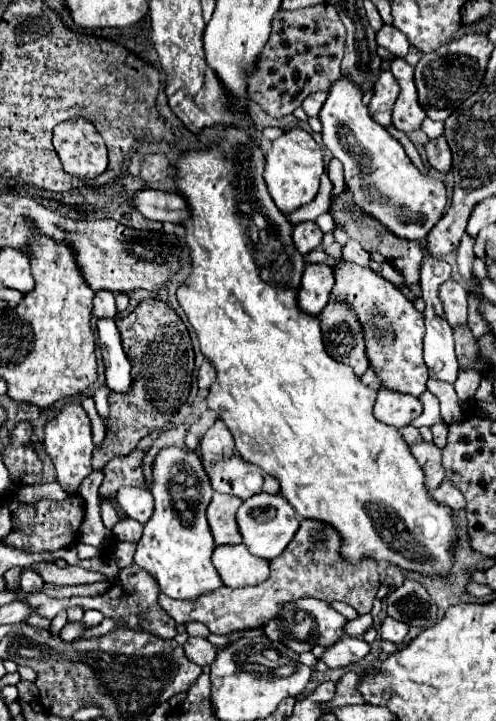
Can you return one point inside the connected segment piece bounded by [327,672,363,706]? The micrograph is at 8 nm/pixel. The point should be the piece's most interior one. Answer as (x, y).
(347, 693)

